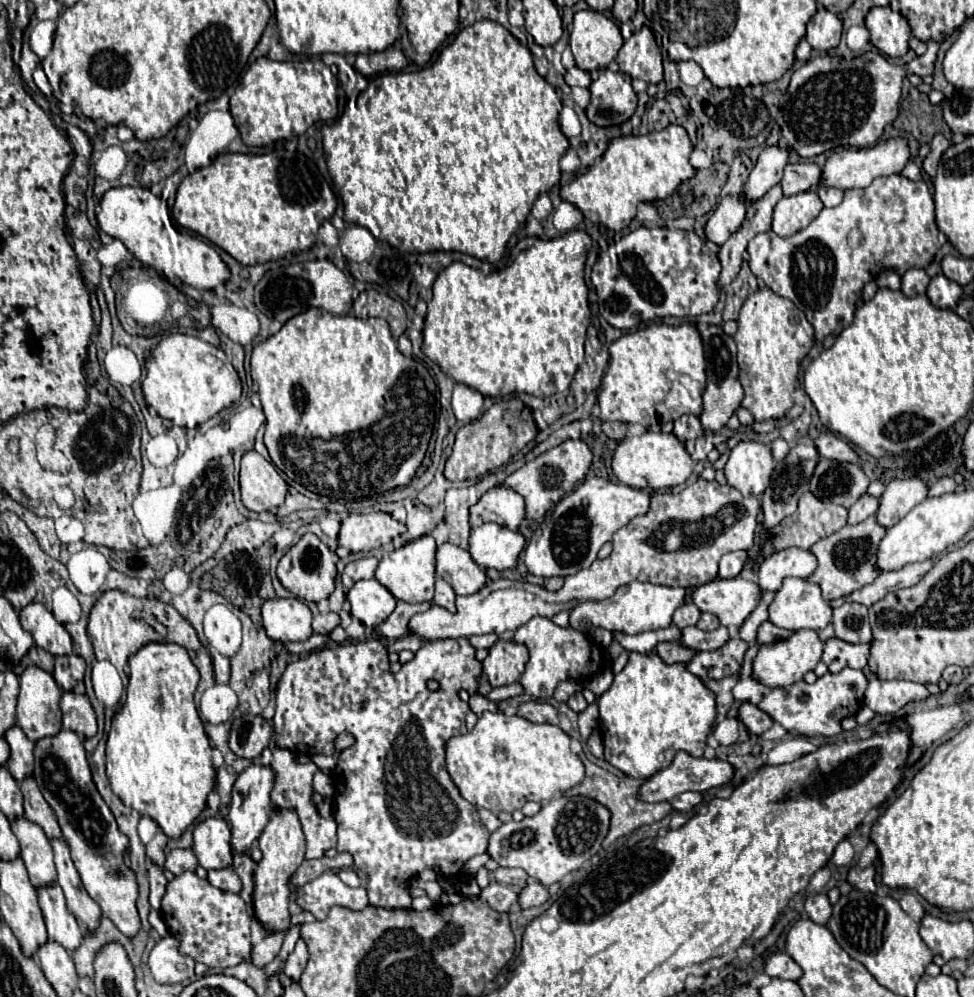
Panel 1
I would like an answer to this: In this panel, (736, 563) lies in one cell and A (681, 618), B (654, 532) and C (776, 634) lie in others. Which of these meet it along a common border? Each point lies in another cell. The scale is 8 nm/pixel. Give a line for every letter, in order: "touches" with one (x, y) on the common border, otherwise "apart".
A: apart
B: touches (725, 554)
C: apart

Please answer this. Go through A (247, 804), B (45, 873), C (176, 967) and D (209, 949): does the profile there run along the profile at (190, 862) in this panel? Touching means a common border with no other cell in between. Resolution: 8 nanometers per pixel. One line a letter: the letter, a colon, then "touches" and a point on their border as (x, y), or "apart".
A: apart
B: apart
C: apart
D: touches (184, 872)

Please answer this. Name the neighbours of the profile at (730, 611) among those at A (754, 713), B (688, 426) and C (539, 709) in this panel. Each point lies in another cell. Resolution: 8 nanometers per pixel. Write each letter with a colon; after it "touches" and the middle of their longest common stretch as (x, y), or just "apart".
A: apart
B: apart
C: apart

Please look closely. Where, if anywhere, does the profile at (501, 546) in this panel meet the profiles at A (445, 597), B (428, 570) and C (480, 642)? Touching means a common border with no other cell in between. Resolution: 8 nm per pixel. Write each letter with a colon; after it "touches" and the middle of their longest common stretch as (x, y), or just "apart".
A: apart
B: apart
C: apart

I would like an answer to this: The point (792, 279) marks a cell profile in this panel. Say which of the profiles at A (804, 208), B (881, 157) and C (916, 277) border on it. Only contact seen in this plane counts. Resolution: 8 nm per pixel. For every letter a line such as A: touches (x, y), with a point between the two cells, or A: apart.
A: touches (800, 229)
B: touches (872, 181)
C: touches (913, 267)

